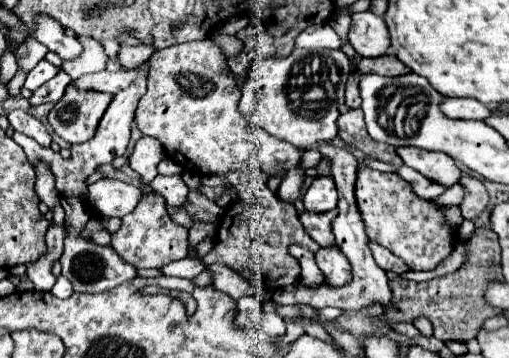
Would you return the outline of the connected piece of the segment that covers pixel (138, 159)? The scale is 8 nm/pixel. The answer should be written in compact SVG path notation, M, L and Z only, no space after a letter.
M141 136L135 144L135 150L129 158L129 164L135 172L141 174L143 182L149 184L155 176L157 176L157 164L165 158L163 146L159 146L159 142L155 142L155 138L147 138Z

